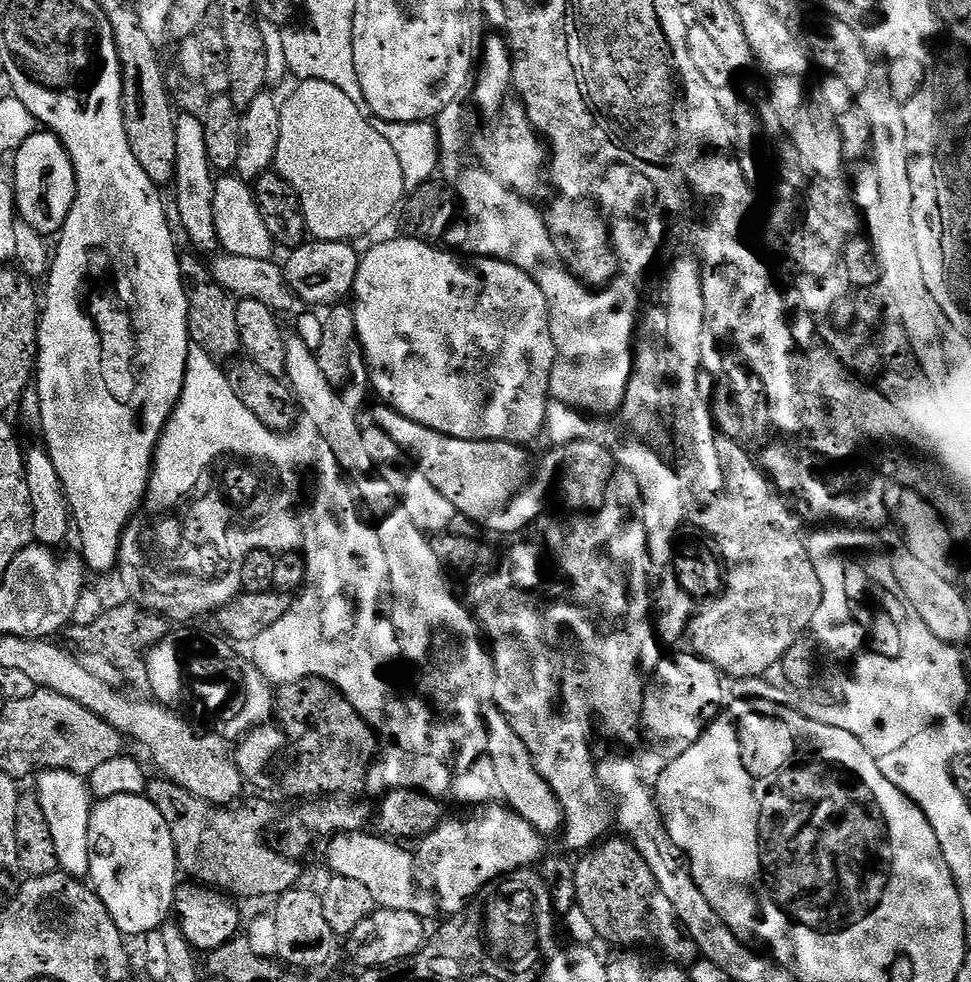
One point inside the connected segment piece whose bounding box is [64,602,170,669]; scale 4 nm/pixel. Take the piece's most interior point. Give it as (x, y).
(122, 634)

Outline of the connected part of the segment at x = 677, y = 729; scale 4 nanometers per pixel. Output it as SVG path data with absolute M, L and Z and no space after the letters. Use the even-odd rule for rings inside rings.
M691 650L658 661L656 673L650 676L644 690L643 735L664 748L665 757L682 755L687 748L694 746L694 742L698 742L704 729L720 715L725 703L723 682L722 673Z

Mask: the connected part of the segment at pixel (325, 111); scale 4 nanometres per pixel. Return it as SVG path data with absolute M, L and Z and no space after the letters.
M301 80L295 86L297 88L289 94L288 101L280 104L274 172L300 199L298 211L304 217L309 237L356 242L359 236L374 231L391 214L392 207L405 199L406 189L398 158L390 143L374 130L361 105L350 102L342 90L317 80Z

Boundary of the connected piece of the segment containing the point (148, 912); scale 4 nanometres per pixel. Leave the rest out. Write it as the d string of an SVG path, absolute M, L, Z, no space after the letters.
M122 794L118 798L106 798L93 803L90 814L90 870L91 887L97 898L106 906L110 918L125 937L145 937L163 927L173 915L178 887L178 865L174 838L170 838L170 826L162 818L162 810L148 800L147 795Z

